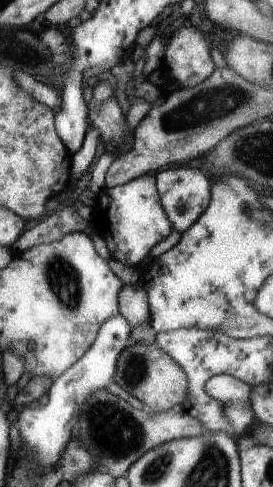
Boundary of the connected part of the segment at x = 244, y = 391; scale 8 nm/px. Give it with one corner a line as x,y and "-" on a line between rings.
223,374
210,377
205,382
205,390
215,401
221,402
235,436
250,432
251,426
257,421
249,399
251,385

